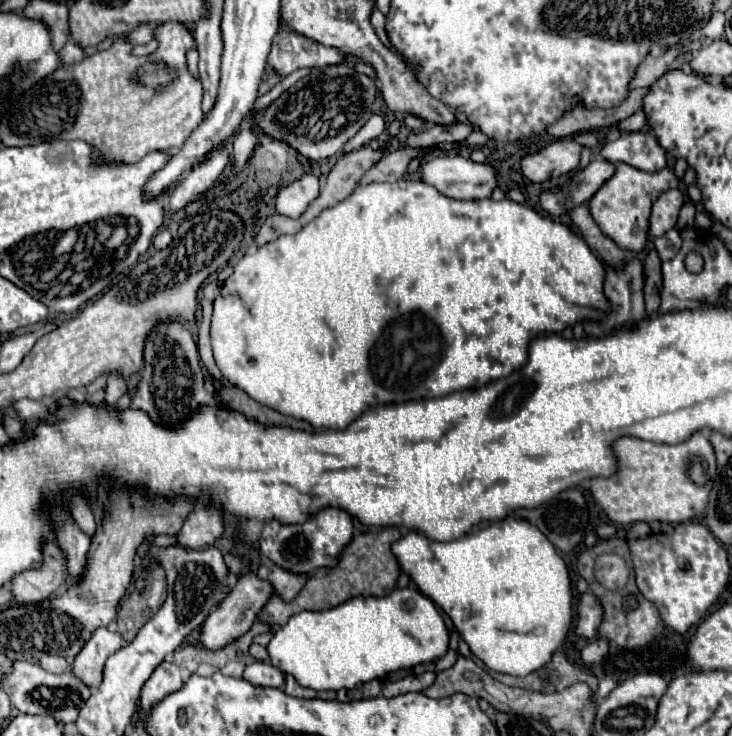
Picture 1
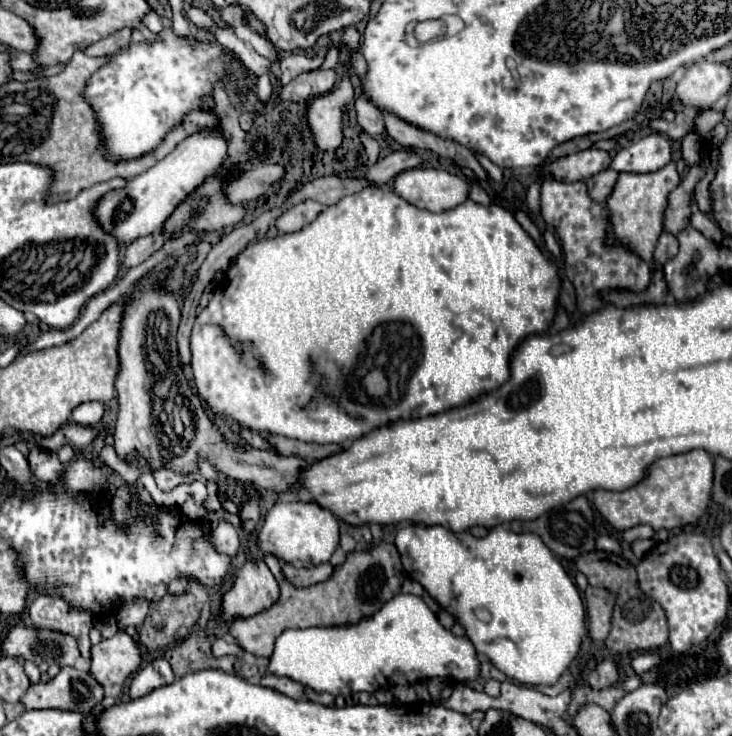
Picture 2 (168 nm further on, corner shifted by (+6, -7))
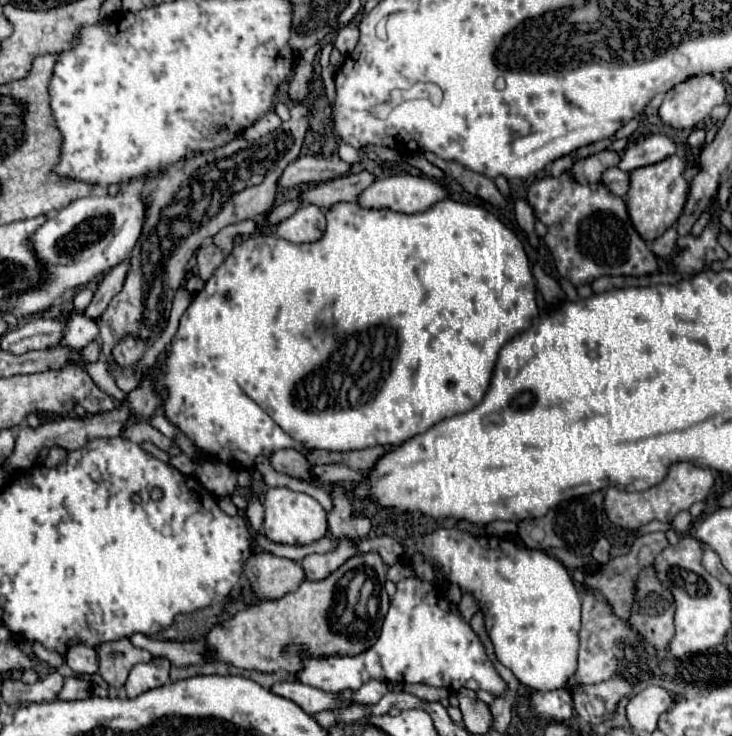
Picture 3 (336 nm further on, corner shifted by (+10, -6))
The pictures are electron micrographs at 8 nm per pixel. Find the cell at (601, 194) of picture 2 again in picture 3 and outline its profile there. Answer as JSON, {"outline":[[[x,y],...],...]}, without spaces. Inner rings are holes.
{"outline":[[[609,168],[601,176],[601,184],[605,184],[617,196],[625,196],[627,190],[629,190],[629,174],[621,172],[619,168]]]}

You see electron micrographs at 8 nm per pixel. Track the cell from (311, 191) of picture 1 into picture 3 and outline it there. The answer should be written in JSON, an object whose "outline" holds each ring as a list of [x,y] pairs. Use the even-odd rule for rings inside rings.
{"outline":[[[303,204],[295,210],[293,216],[279,222],[277,236],[293,244],[309,244],[321,238],[321,234],[325,232],[325,224],[325,214],[319,206]]]}

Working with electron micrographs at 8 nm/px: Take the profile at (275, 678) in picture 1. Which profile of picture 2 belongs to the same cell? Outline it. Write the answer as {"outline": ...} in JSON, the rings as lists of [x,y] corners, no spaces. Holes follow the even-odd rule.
{"outline":[[[267,673],[267,675],[261,677],[261,685],[269,687],[269,689],[275,689],[275,691],[279,691],[279,693],[291,697],[291,699],[301,699],[303,697],[303,685],[287,679],[287,677],[275,677],[275,675]]]}

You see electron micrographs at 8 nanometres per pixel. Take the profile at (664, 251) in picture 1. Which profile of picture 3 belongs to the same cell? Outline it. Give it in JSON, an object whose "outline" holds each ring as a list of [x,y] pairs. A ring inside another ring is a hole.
{"outline":[[[671,226],[661,238],[657,238],[653,244],[651,244],[651,250],[655,256],[659,258],[667,258],[675,252],[675,242],[677,242],[677,228]]]}

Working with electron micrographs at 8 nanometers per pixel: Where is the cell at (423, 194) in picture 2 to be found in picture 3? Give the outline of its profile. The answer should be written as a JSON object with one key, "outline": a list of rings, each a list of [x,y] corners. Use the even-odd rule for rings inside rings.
{"outline":[[[401,174],[381,178],[367,186],[359,194],[357,204],[373,210],[389,208],[403,214],[415,214],[427,210],[441,198],[445,198],[445,190],[439,184],[421,176]]]}

